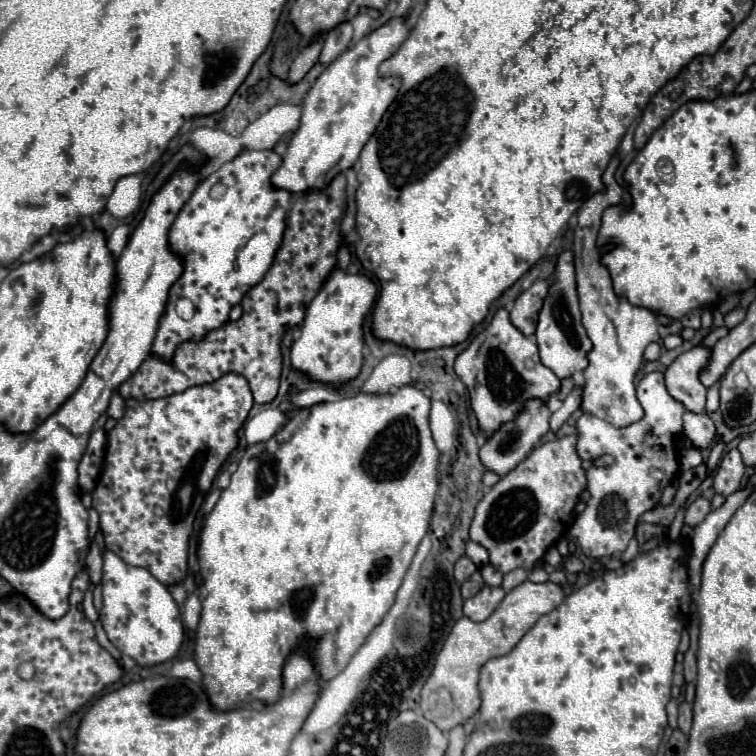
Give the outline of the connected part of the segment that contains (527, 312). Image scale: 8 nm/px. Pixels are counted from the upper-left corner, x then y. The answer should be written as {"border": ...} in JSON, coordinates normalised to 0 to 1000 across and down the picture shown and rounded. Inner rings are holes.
{"border":[[[706,372],[701,382],[690,385],[685,396],[680,398],[680,409],[675,411],[675,425],[683,435],[688,435],[693,443],[704,443],[709,430],[709,414],[714,411],[714,403],[725,388],[725,374],[722,372]]]}

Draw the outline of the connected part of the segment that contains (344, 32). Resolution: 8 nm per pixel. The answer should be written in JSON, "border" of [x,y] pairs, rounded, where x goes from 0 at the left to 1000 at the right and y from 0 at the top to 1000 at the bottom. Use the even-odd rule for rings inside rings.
{"border":[[[455,28],[450,33],[444,33],[442,38],[434,41],[434,49],[429,54],[426,70],[423,70],[423,83],[426,86],[437,86],[455,65],[460,65],[466,52],[466,30]]]}

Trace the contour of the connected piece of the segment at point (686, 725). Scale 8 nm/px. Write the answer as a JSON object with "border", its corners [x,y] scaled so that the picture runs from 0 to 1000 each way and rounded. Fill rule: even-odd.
{"border":[[[899,930],[899,940],[897,940],[897,962],[902,964],[902,970],[910,972],[915,959],[915,933],[913,930]]]}

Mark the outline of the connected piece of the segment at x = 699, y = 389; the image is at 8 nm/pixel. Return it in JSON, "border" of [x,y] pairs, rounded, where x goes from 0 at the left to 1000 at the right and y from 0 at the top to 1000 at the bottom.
{"border":[[[915,459],[897,470],[897,475],[881,488],[881,512],[889,525],[899,528],[910,544],[929,546],[934,533],[934,512],[926,507],[926,491],[937,485],[939,462]]]}

